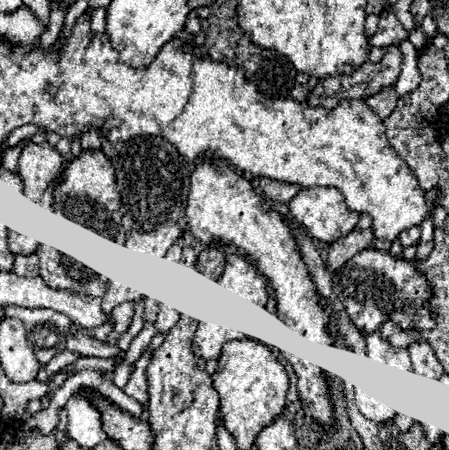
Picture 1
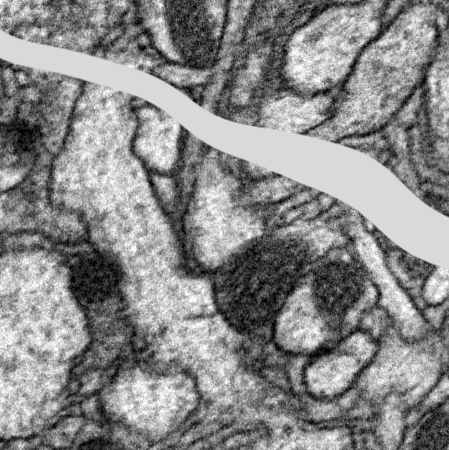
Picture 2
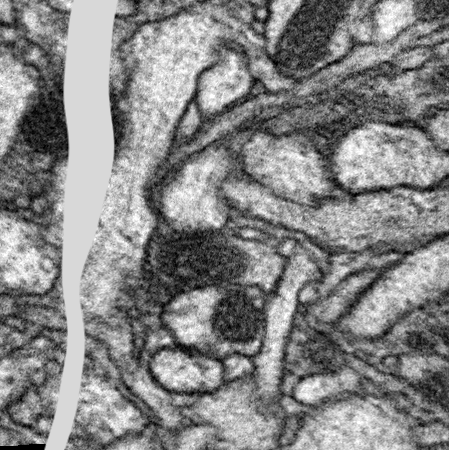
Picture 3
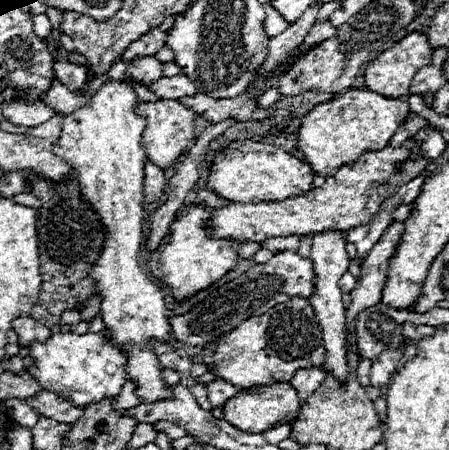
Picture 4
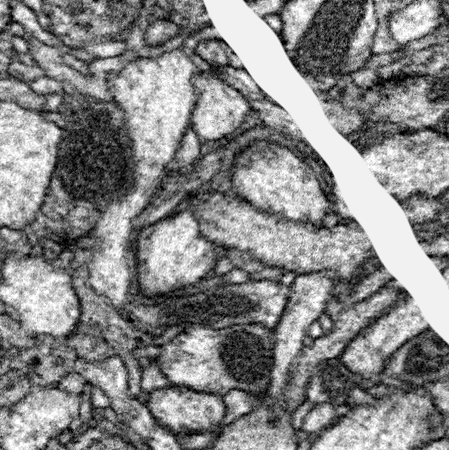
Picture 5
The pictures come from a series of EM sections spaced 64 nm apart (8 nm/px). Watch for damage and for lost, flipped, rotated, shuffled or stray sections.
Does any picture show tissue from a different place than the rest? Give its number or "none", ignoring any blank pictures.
none

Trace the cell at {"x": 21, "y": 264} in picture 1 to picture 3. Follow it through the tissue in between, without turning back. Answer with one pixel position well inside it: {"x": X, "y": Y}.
{"x": 236, "y": 366}

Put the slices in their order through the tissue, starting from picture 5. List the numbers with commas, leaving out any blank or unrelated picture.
5, 4, 3, 2, 1

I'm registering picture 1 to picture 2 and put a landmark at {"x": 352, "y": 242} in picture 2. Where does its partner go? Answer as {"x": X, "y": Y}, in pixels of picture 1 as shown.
{"x": 101, "y": 308}

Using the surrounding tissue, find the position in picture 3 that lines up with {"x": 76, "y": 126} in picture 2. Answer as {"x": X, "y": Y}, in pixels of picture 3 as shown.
{"x": 180, "y": 18}

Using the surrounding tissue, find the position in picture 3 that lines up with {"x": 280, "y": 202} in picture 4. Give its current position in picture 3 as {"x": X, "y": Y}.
{"x": 285, "y": 192}

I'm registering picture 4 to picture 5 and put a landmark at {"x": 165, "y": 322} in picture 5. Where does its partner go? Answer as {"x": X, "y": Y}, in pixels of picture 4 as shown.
{"x": 211, "y": 326}

